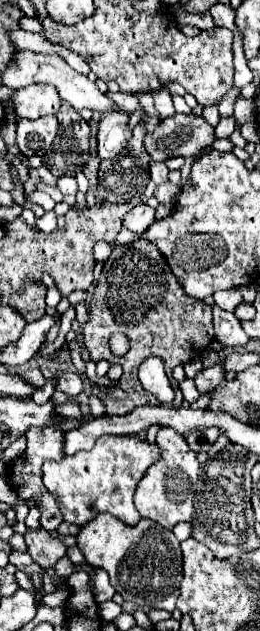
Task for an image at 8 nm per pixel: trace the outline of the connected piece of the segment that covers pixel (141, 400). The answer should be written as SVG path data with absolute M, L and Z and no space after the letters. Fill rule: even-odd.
M135 239L129 245L113 245L111 257L103 263L103 271L89 305L89 319L83 327L83 337L95 363L107 359L109 363L123 365L123 377L119 383L111 385L111 393L101 393L99 387L93 389L93 393L105 403L107 415L121 417L139 405L161 405L141 387L137 377L137 369L147 357L159 357L165 363L167 377L175 392L175 401L170 407L177 409L183 403L183 395L179 383L173 378L173 367L197 359L213 343L213 313L209 305L189 299L183 289L179 289L177 277L155 245ZM115 331L125 333L131 341L131 349L125 357L115 357L109 351L109 337Z

